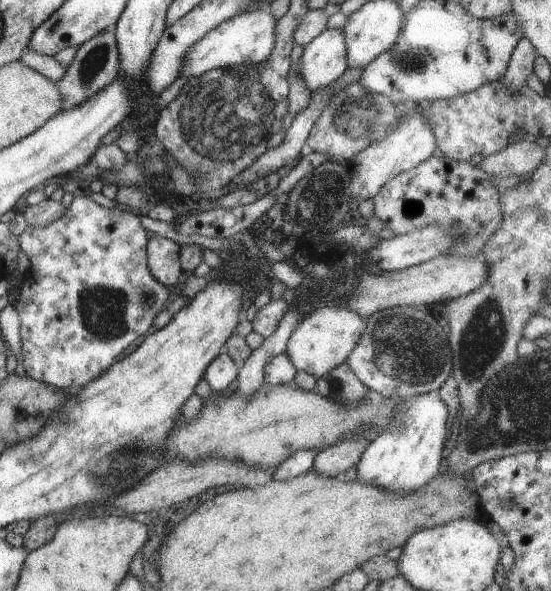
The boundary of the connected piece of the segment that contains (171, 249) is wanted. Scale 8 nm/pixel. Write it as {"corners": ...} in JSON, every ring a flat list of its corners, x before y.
{"corners":[[158,235,147,240,145,259,148,271,164,287,174,288,182,275,179,258,180,248,172,240]]}

